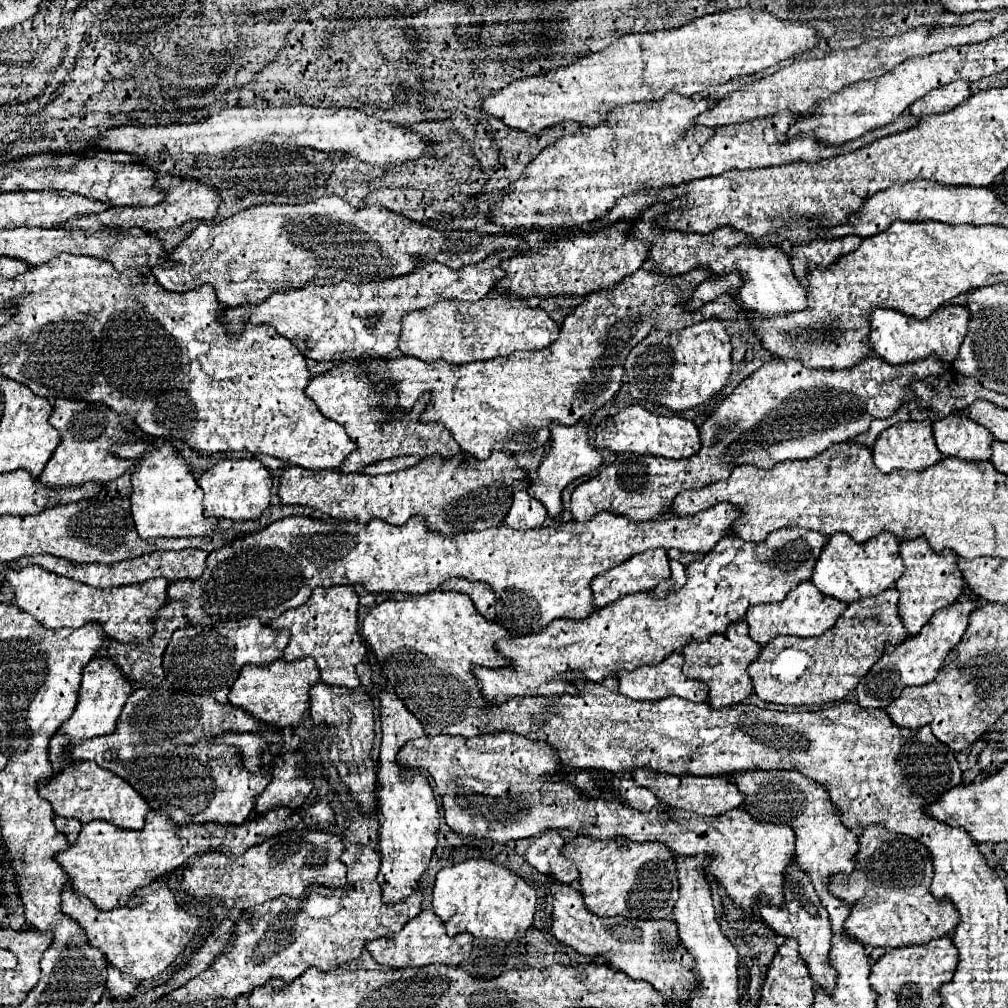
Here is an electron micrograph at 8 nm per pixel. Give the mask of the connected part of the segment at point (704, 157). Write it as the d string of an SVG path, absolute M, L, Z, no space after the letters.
M671 92L661 102L615 108L609 114L607 124L583 130L581 134L565 136L535 156L521 178L511 184L509 194L499 202L499 206L491 208L489 216L493 224L507 230L519 226L581 228L605 216L621 196L635 194L645 188L677 186L695 178L717 176L733 168L743 170L791 162L819 162L823 158L849 154L889 134L909 130L921 120L907 110L887 126L875 128L841 146L831 146L819 142L811 134L789 136L789 128L803 118L801 114L791 112L779 112L735 126L695 126L695 116L711 110L711 106L715 106L715 100L693 100Z

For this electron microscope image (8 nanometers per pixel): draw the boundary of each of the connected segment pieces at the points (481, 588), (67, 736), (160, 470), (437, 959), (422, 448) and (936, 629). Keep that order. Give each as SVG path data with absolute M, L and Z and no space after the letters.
M449 578L439 588L467 594L473 600L473 604L475 604L475 608L481 616L485 616L487 620L495 620L495 596L493 596L493 590L487 584L469 582L469 580L463 580L463 578Z
M97 656L83 668L83 682L81 682L79 702L75 706L75 712L69 720L65 720L61 724L61 728L55 732L55 736L49 742L49 760L51 760L55 772L61 772L65 766L71 764L67 748L71 746L73 740L105 736L105 734L113 734L113 730L117 730L119 714L121 714L131 690L133 690L131 684L125 680L125 676L119 670L115 670L115 666L113 666L113 662L109 662L109 658Z
M143 438L137 442L115 442L111 454L117 458L135 460L131 474L131 514L135 528L141 538L155 536L205 536L215 528L215 520L203 516L203 490L197 486L197 480L189 464L173 448L169 440L163 438Z
M423 910L419 916L411 918L397 934L375 938L365 946L373 960L389 968L407 968L407 966L425 966L425 964L451 964L459 966L469 958L473 948L473 936L463 932L457 936L447 936L445 926L433 910Z
M345 364L341 368L333 368L333 370L317 376L317 378L313 378L309 382L309 386L305 388L305 394L319 406L319 410L329 420L335 420L337 424L345 426L347 436L357 444L357 448L339 466L341 472L347 472L347 474L363 472L365 466L375 464L379 460L393 458L393 456L413 454L413 456L425 458L425 456L439 454L443 458L451 458L459 452L459 444L453 440L453 436L443 426L419 422L419 416L421 416L421 412L423 412L423 408L429 400L427 394L421 400L417 400L417 404L409 412L409 416L381 424L381 416L395 410L395 404L397 404L395 390L393 392L379 390L379 394L377 394L377 390L373 388L371 380L367 378L367 374L363 372L361 366Z
M963 594L955 606L943 608L933 614L933 618L923 626L923 630L915 636L915 644L911 642L911 648L905 654L899 652L885 652L871 670L861 678L861 682L855 688L855 700L861 708L887 708L895 698L899 698L901 690L905 686L921 686L931 682L939 668L943 666L947 654L955 648L955 644L963 638L969 614L979 606L975 596Z

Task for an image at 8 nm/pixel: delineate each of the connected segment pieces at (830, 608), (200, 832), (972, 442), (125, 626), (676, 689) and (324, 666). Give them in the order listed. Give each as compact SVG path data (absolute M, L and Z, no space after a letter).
M801 582L795 590L791 590L787 594L787 598L779 604L757 604L751 606L745 614L745 620L749 624L749 636L759 644L765 646L767 642L771 642L775 636L781 634L789 634L789 636L821 636L825 630L833 628L837 618L843 614L843 610L847 608L845 602L839 602L835 598L829 598L825 594L821 594L813 582Z
M151 810L145 818L145 828L139 832L117 828L105 820L93 820L85 824L77 836L77 842L55 854L55 862L69 874L75 894L89 898L99 910L111 910L139 904L139 888L149 886L167 872L173 872L197 852L223 850L219 846L219 838L209 834L203 824L175 826L171 818Z
M961 412L933 424L933 436L943 456L955 456L963 460L989 460L991 458L991 432L963 416Z
M11 566L5 568L5 582L13 588L13 600L19 610L35 616L45 628L81 628L87 622L99 622L105 630L105 634L117 642L145 642L153 634L151 618L155 612L165 606L167 602L167 586L169 582L165 578L153 578L141 584L121 586L121 588L91 588L87 584L81 584L77 580L69 580L65 576L57 576L53 572L43 570L41 566L25 566L21 570L15 570Z
M675 652L669 658L665 658L663 662L653 664L653 666L639 666L631 672L619 670L619 674L617 674L619 690L627 698L633 698L633 700L661 700L667 696L679 696L679 698L685 698L691 702L705 702L707 700L707 686L699 680L685 678L685 674L681 672L681 666L683 666L683 654Z
M319 586L303 606L283 612L279 618L271 620L269 626L291 632L283 660L295 662L307 656L315 658L325 684L343 686L349 690L359 686L361 680L355 672L355 666L365 658L367 646L357 630L357 594L351 586Z

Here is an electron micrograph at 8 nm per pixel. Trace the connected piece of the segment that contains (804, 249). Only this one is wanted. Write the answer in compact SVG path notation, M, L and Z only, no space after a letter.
M845 236L839 240L815 240L807 246L795 246L791 252L791 266L793 274L799 282L807 288L809 284L809 270L811 268L829 268L833 266L841 256L857 250L861 244L859 236Z

